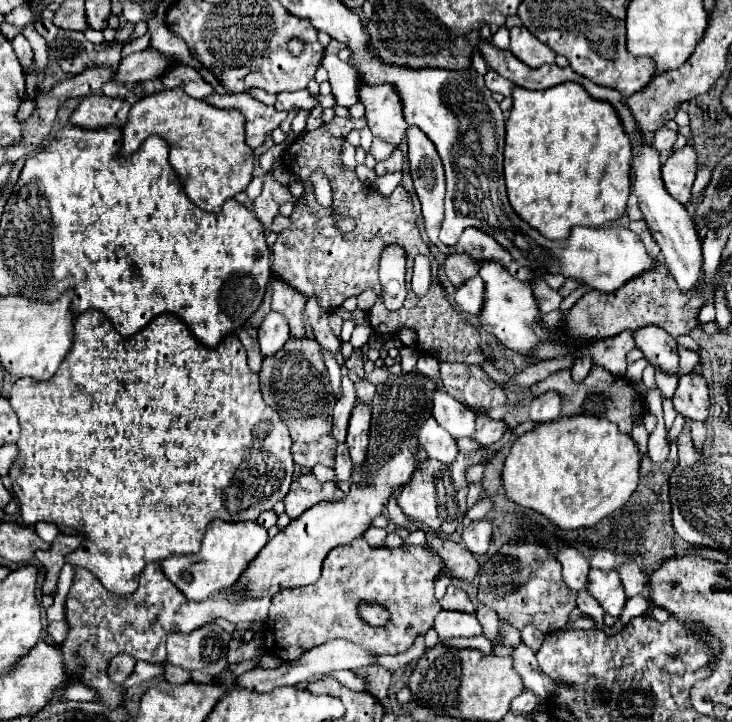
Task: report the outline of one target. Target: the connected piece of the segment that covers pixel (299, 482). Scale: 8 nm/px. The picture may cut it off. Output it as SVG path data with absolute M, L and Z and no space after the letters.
M307 472L301 474L289 488L287 496L283 498L285 504L285 514L295 520L295 516L301 516L307 508L319 504L319 502L327 502L327 500L341 500L343 492L333 484L333 482L317 482L317 478Z

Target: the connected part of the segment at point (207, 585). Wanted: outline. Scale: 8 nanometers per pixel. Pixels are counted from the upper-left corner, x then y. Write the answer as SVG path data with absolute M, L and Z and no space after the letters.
M213 520L207 526L205 540L203 540L203 560L193 562L191 556L169 556L161 562L161 568L165 576L189 598L189 600L205 600L213 592L231 588L243 568L261 552L261 548L267 544L269 536L263 526L257 522L223 522Z

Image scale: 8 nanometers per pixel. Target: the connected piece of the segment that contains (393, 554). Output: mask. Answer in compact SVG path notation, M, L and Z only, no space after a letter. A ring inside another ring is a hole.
M355 538L349 544L337 546L323 560L323 572L315 584L295 590L283 590L271 600L269 618L263 626L265 650L287 662L287 660L297 660L303 652L317 648L329 640L345 638L365 648L367 652L373 652L375 656L401 654L415 642L417 636L423 636L431 628L431 620L441 612L441 606L435 598L435 580L439 572L441 572L441 558L429 546L399 546L395 550L383 546L371 548L363 538ZM361 602L385 606L391 612L389 622L379 628L361 622L361 618L357 616L357 606Z

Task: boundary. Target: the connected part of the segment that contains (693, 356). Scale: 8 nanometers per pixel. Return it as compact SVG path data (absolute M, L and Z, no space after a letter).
M679 348L679 376L681 374L689 374L695 370L695 366L699 364L699 354L693 352L693 350L685 350L685 348Z

